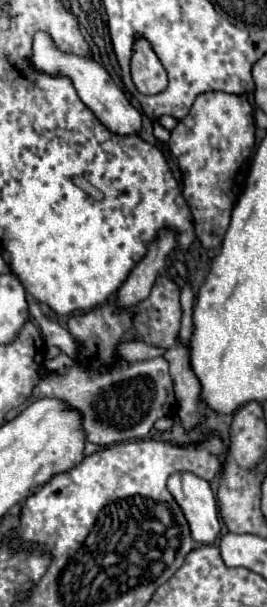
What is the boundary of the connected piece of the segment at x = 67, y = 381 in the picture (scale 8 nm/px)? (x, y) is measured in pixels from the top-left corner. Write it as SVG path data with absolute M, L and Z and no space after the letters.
M152 358L152 360L144 360L144 362L118 362L112 370L98 370L98 372L90 372L90 370L82 370L78 364L64 376L56 376L56 378L42 378L40 384L34 388L34 398L38 396L50 396L50 398L62 398L68 406L76 408L82 412L84 416L84 430L86 430L86 438L94 444L116 444L116 442L126 442L126 440L138 440L138 438L146 438L146 434L150 432L152 424L162 418L162 416L170 416L176 410L176 398L174 398L174 390L172 390L172 382L170 382L170 374L168 374L168 362L164 358Z

